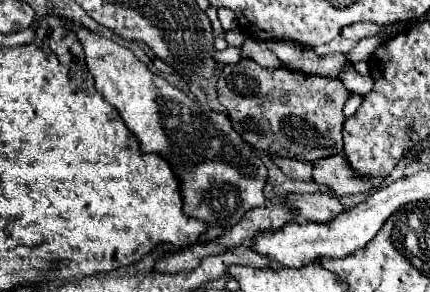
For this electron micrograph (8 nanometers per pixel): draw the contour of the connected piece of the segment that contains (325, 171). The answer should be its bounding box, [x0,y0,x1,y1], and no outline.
[313,154,375,198]

